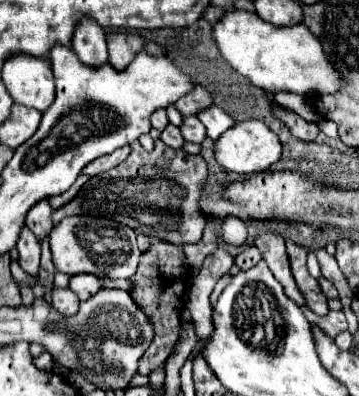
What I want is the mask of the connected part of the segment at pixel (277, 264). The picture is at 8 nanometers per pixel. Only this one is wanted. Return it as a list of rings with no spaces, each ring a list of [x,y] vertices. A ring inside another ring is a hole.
[[[265,230],[263,234],[259,234],[255,238],[255,246],[261,250],[263,254],[263,260],[269,264],[273,276],[283,284],[285,288],[285,294],[295,300],[297,304],[305,304],[303,302],[303,296],[301,292],[297,290],[295,286],[295,280],[291,276],[291,268],[289,268],[289,258],[287,258],[287,252],[285,252],[285,240],[271,232],[271,230]]]

